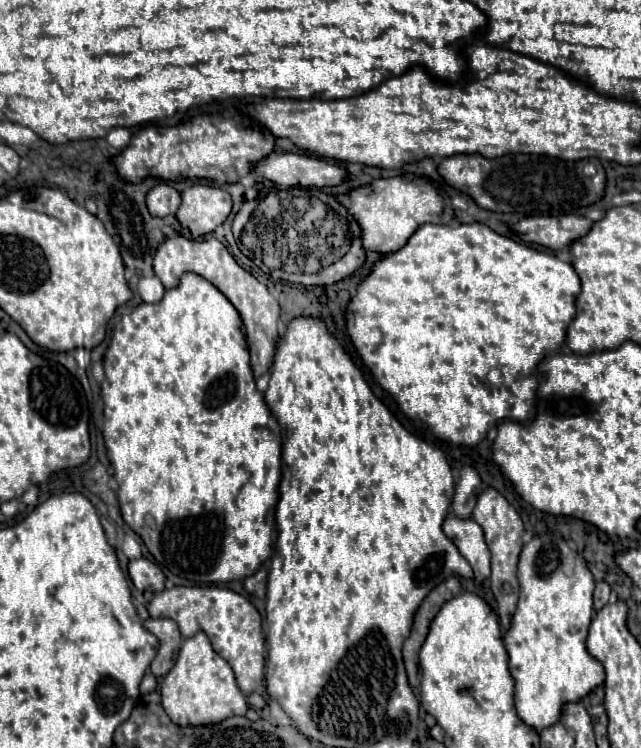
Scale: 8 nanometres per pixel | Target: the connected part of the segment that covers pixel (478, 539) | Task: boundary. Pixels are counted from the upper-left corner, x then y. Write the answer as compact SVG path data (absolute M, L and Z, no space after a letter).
M454 514L446 516L442 530L470 562L476 582L484 582L490 576L490 550L484 542L484 530L472 518L458 518Z

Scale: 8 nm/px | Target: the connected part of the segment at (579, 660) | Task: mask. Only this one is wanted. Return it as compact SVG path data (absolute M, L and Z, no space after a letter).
M552 530L534 536L520 554L520 598L504 644L510 656L510 674L516 682L514 702L524 724L542 732L558 722L566 702L582 700L604 682L604 666L586 650L586 634L592 622L594 576L584 558Z

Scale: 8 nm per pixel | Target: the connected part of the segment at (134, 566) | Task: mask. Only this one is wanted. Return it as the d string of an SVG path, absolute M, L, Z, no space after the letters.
M146 558L132 560L128 564L128 574L140 592L144 592L144 590L162 592L164 590L164 572Z

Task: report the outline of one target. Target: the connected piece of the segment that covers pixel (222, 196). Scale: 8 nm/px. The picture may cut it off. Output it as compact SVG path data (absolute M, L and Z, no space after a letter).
M194 184L182 192L182 204L176 218L194 238L214 232L232 212L232 198L226 190L206 184Z

